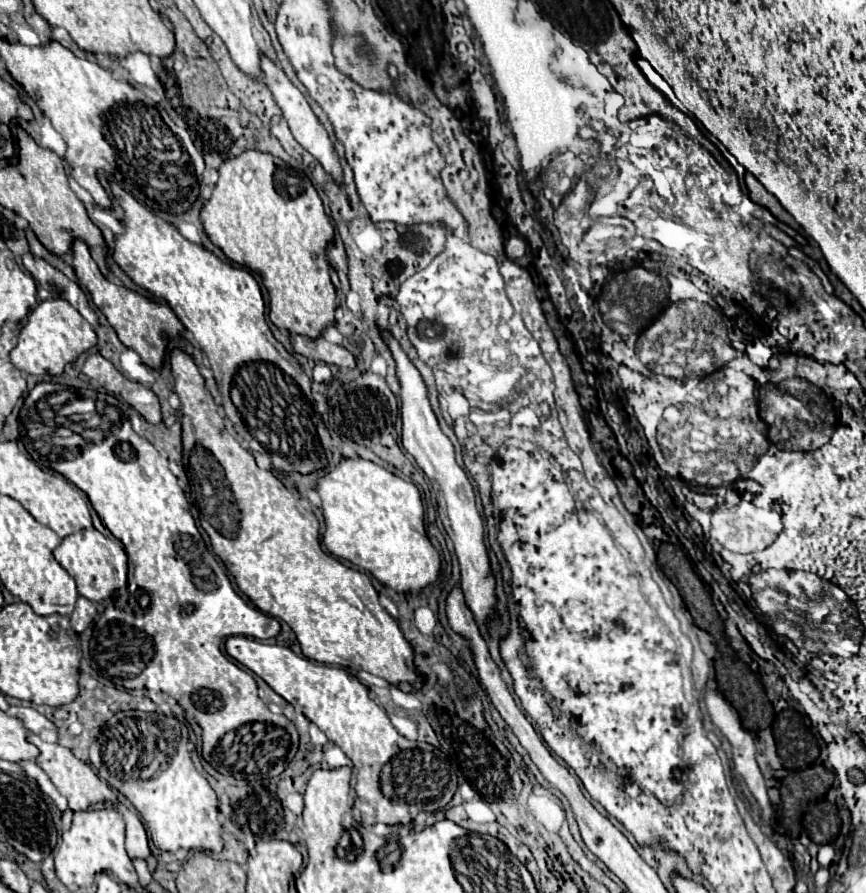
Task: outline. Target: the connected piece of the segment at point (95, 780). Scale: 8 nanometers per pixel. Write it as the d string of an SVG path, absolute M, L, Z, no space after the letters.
M30 733L28 735L28 741L32 741L38 749L40 749L40 759L36 761L46 773L48 777L52 779L52 783L56 785L56 789L68 799L68 805L70 809L74 811L80 811L80 809L88 809L90 805L94 803L104 803L104 801L110 801L112 805L118 805L118 795L110 789L110 785L106 781L102 781L84 761L80 761L70 749L58 745L58 743L44 743L40 741L38 735Z

